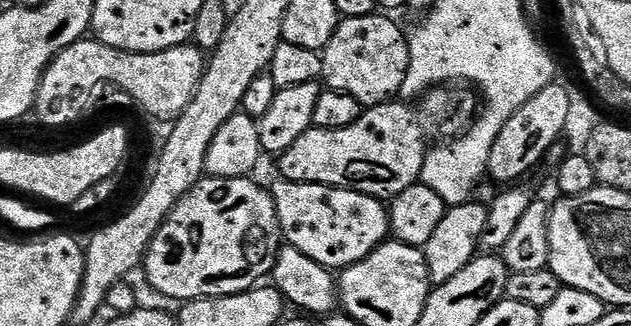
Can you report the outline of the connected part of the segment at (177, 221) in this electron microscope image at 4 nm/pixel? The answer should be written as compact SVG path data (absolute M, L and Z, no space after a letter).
M241 176L231 180L215 180L213 178L204 178L185 198L178 203L172 210L172 214L164 222L162 229L156 234L156 238L150 243L150 248L146 252L144 261L144 273L146 280L162 296L167 296L170 300L177 302L189 302L191 300L204 300L207 296L235 296L241 292L248 292L251 288L261 285L262 280L271 275L274 271L274 263L278 257L278 249L283 247L282 227L276 214L273 195L266 192L258 184L253 184L253 179Z

